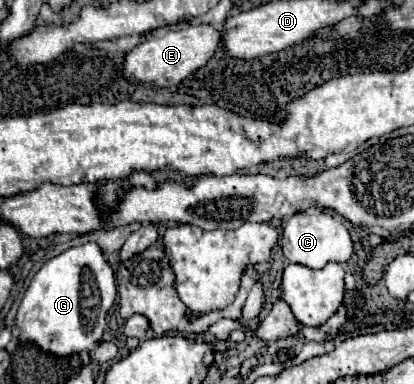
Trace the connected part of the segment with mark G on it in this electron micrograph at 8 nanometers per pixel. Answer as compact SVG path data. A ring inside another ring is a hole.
M95 242L73 246L47 260L33 276L17 312L21 340L33 340L33 344L55 356L93 352L101 342L107 326L105 314L115 304L115 294L113 270L103 258L101 248Z

